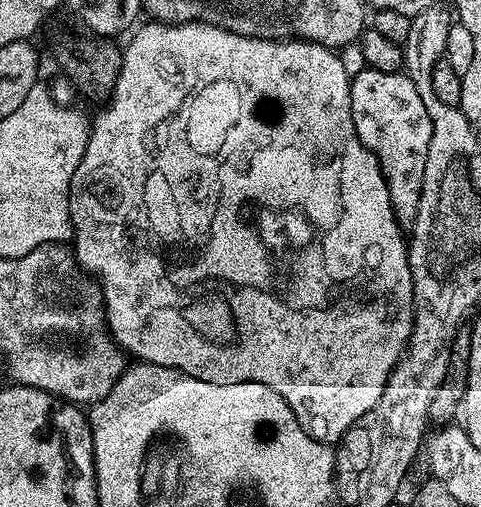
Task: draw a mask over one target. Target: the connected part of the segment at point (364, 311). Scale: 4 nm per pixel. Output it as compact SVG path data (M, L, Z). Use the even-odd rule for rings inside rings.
M190 21L185 25L164 25L162 23L140 24L134 30L135 38L123 49L121 71L117 75L115 88L109 94L106 102L107 109L100 111L91 121L89 143L85 147L85 155L81 155L81 163L77 163L77 171L73 175L71 184L71 227L73 230L73 252L76 262L84 274L90 275L97 282L101 290L103 308L105 310L105 325L109 330L116 346L124 354L135 356L134 360L148 365L160 365L181 371L185 375L193 375L193 379L205 379L205 383L265 383L265 387L273 387L285 403L297 415L297 423L313 439L324 441L329 446L343 440L343 437L354 425L369 412L381 399L387 386L391 372L395 370L407 347L413 327L415 314L415 300L413 299L413 279L409 271L407 258L408 238L405 236L404 226L393 211L393 203L389 195L389 187L383 178L383 172L375 154L370 153L363 146L353 123L351 110L351 78L347 77L345 67L342 66L340 54L333 49L326 49L316 41L266 41L260 37L242 37L231 31L225 31L216 25L206 25L200 21Z

